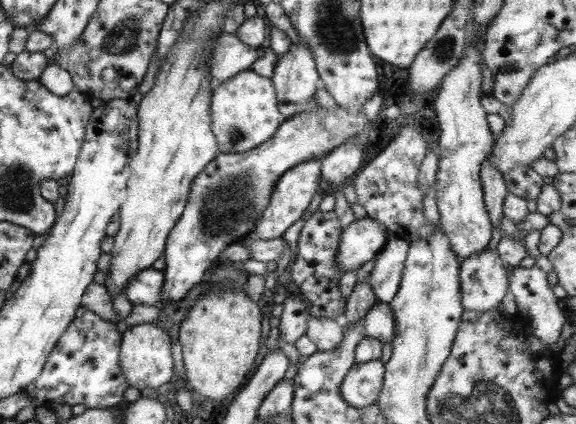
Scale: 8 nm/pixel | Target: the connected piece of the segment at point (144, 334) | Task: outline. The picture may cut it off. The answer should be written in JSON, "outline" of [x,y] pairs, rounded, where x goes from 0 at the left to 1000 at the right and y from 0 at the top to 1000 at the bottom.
{"outline":[[[262,759],[247,762],[224,774],[212,774],[210,790],[205,849],[220,913],[234,913],[234,917],[245,922],[250,913],[273,917],[276,908],[293,901],[302,882],[297,858],[297,814],[295,797],[281,776],[274,776]]]}

